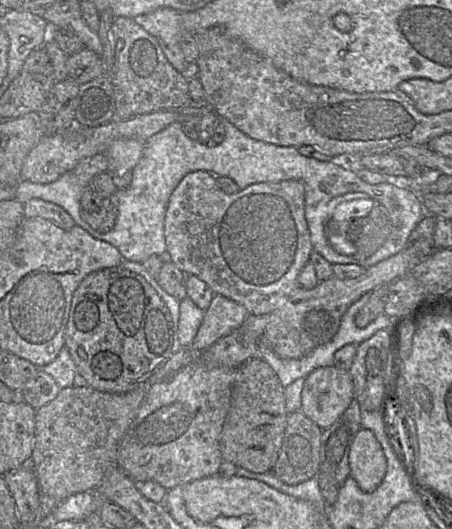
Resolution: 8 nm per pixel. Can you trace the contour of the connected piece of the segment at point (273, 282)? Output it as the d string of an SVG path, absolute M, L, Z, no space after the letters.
M206 171L188 173L172 192L165 215L165 242L166 250L170 254L170 261L186 275L194 275L204 281L216 295L222 295L243 305L248 315L264 315L281 307L299 287L298 276L304 265L309 262L313 249L309 229L305 219L305 187L296 180L287 180L273 183L251 184L233 194L224 193L216 182L216 177Z

